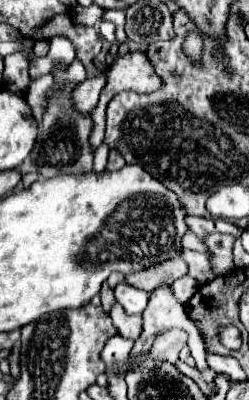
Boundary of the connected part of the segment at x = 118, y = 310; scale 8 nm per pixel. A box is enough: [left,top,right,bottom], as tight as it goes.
[110,304,142,340]

